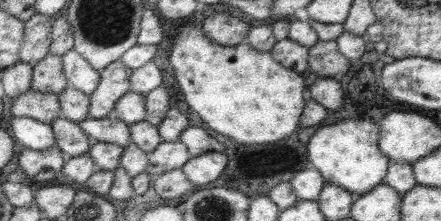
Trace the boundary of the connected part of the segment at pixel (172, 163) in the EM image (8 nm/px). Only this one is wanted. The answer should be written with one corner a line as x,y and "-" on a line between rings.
178,139
176,141
161,141
148,157
145,172
155,178
164,171
181,168
190,154
186,146

